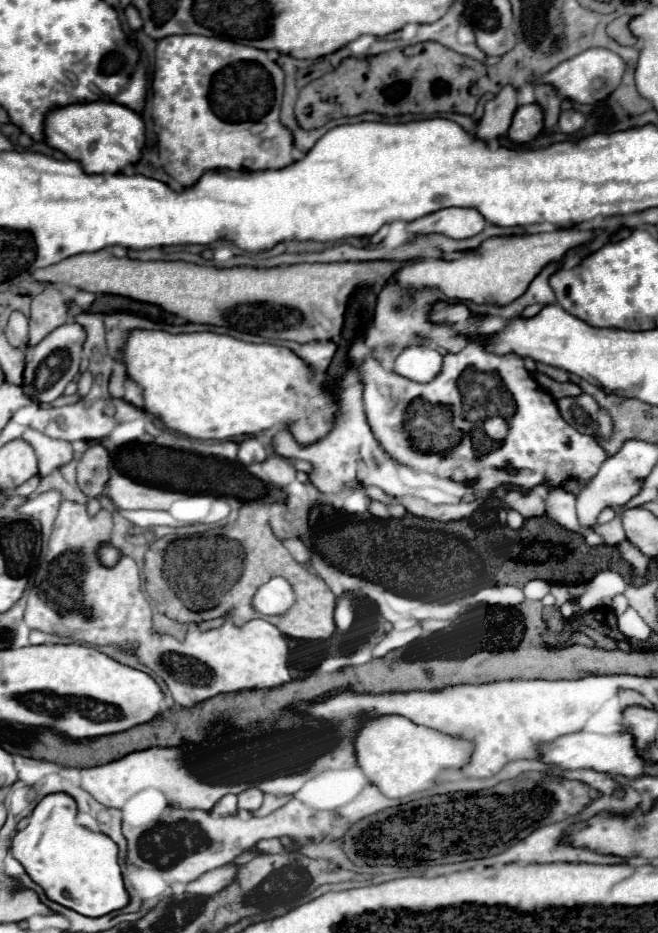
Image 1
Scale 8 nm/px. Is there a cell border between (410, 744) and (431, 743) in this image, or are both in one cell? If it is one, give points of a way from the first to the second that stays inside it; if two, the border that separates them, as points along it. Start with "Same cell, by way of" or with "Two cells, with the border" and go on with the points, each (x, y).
Same cell, by way of (421, 747)

